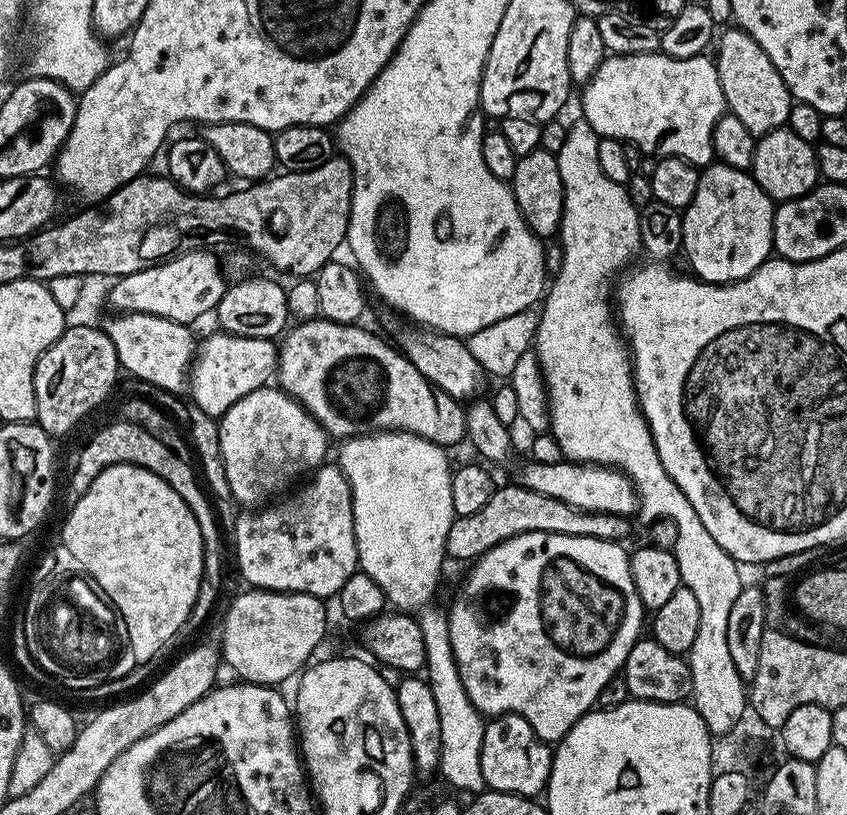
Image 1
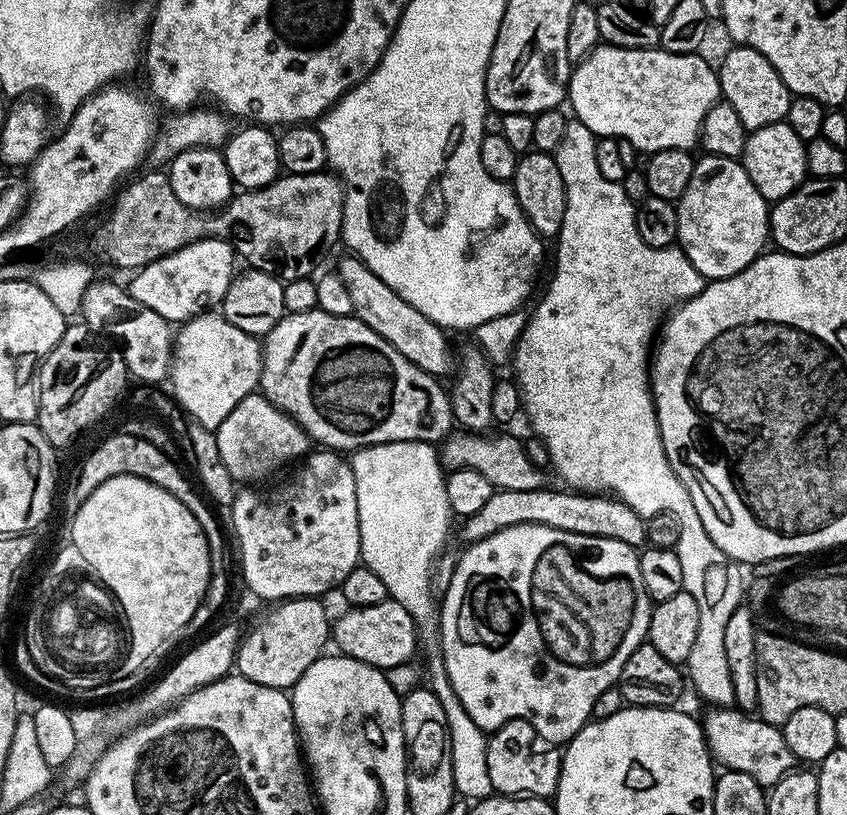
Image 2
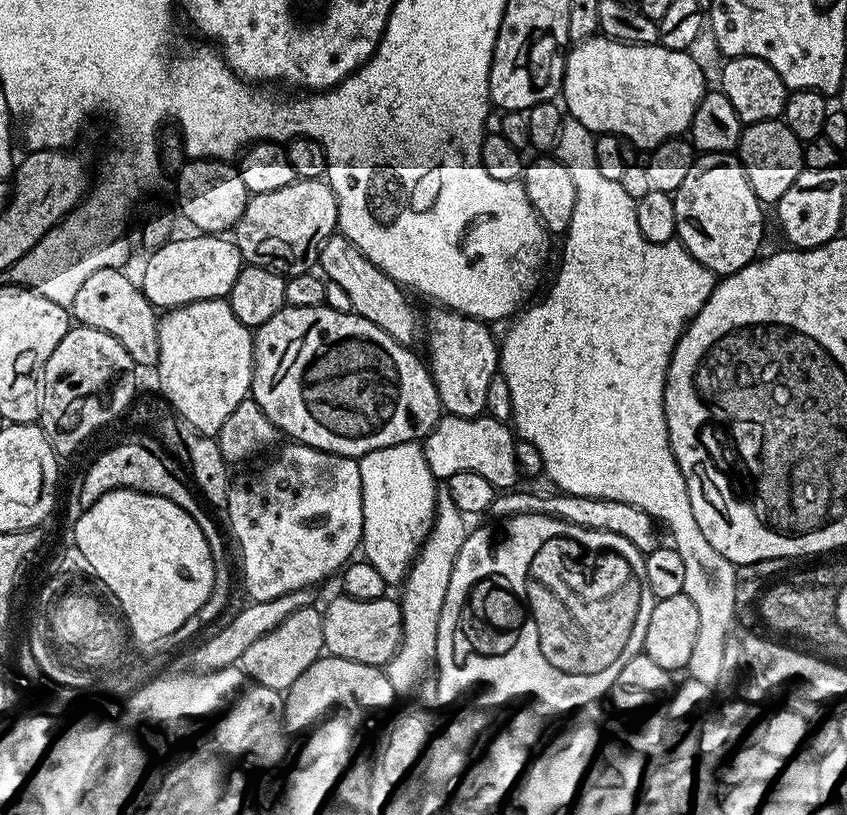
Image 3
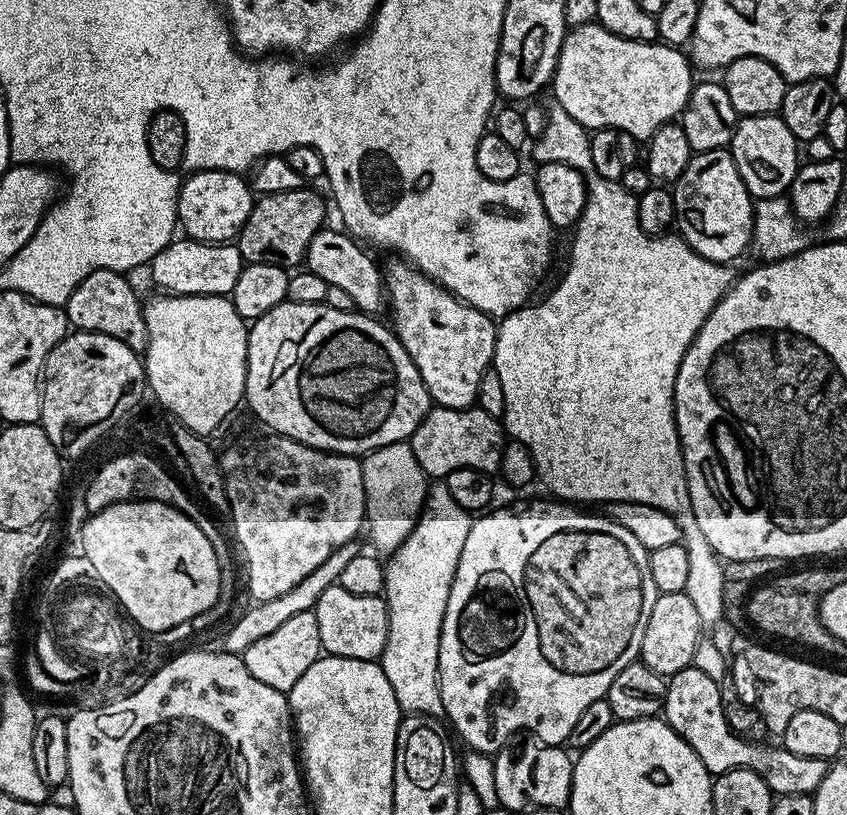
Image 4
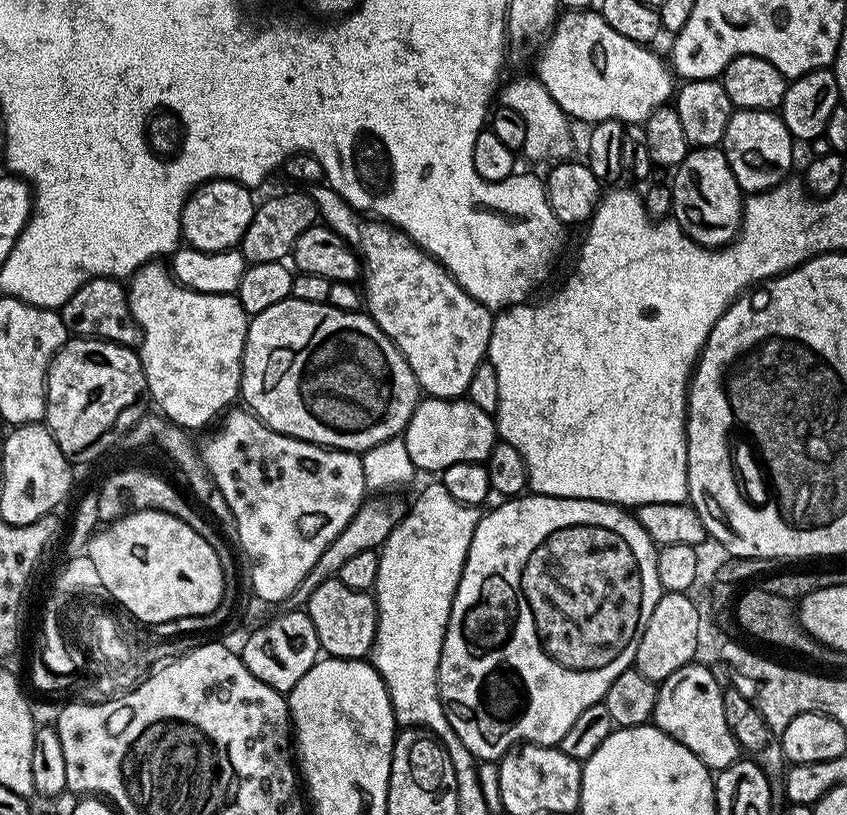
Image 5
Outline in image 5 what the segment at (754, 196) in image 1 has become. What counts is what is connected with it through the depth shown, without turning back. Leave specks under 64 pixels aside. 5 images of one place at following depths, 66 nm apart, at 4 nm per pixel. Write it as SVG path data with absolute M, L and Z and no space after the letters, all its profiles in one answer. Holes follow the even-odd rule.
M723 147L692 148L688 157L674 170L676 176L670 180L672 190L672 211L680 229L707 248L722 248L740 233L740 223L744 217L745 197L726 162Z

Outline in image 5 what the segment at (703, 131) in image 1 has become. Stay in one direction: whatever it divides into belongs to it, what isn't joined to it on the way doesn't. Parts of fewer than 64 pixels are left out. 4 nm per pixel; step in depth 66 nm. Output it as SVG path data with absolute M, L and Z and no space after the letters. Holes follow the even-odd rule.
M568 10L556 20L551 33L539 49L540 61L535 75L550 90L550 98L562 106L562 110L573 121L619 120L625 126L643 125L655 108L665 107L674 96L674 73L669 61L652 53L651 47L622 38L614 26L607 24L596 10Z

